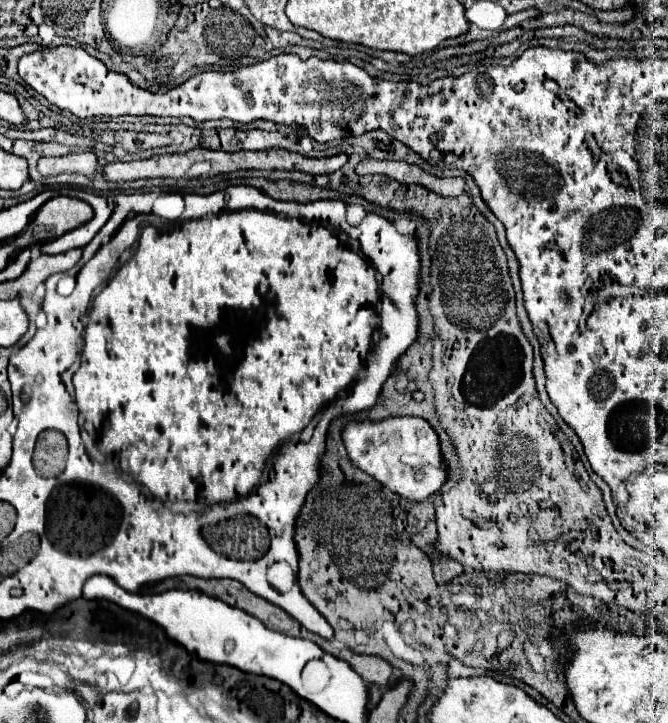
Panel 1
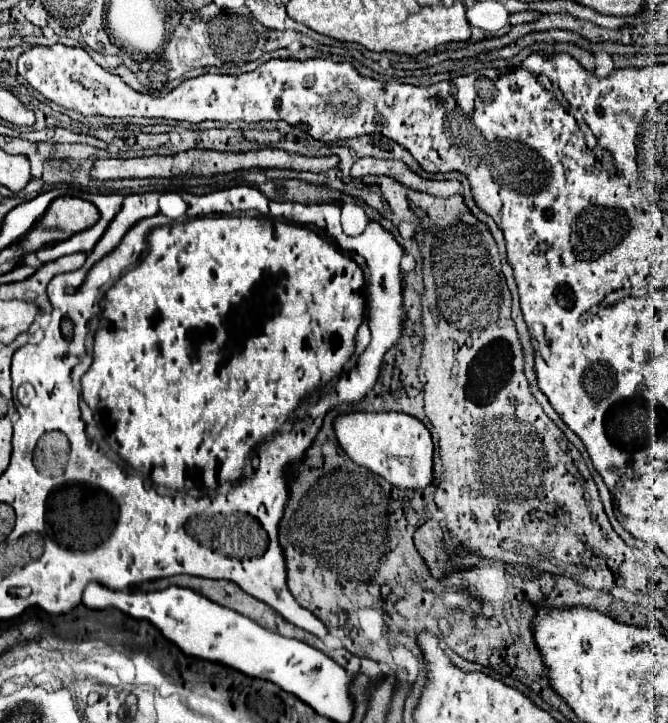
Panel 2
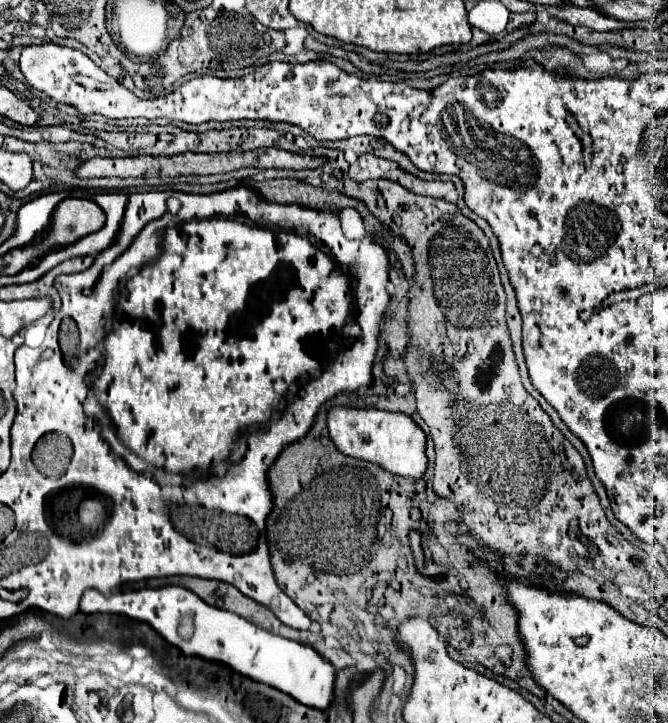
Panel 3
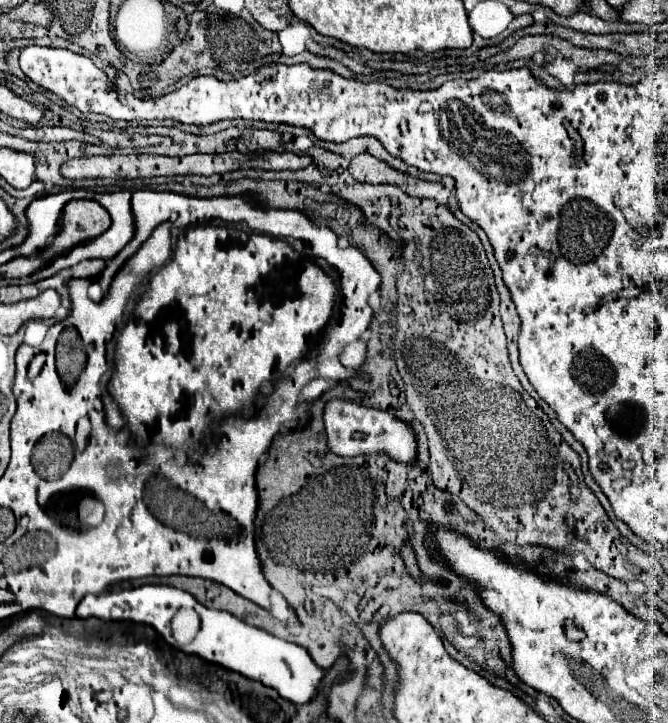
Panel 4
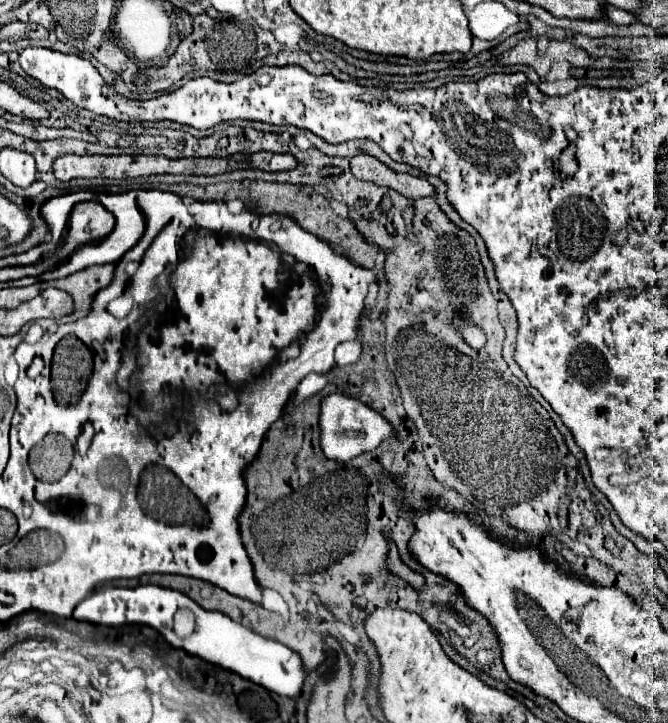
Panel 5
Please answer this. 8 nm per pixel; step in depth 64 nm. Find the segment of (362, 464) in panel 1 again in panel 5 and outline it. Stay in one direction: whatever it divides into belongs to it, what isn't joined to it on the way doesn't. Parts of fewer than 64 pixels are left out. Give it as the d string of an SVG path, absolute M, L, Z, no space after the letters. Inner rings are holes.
M340 392L328 394L320 404L320 448L328 460L348 462L362 452L376 449L383 441L395 435L395 431L376 410L368 408L352 396Z

